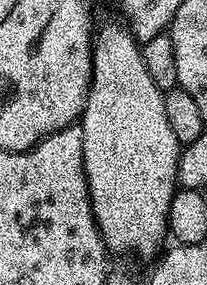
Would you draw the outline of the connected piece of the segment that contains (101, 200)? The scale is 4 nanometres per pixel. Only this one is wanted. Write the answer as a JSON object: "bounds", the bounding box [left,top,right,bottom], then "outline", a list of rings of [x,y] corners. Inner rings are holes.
{"bounds":[79,23,182,256],"outline":[[[124,23],[105,24],[96,29],[93,41],[93,81],[89,83],[89,97],[85,103],[85,109],[81,112],[79,127],[83,134],[83,158],[85,159],[85,177],[89,187],[89,201],[93,204],[93,217],[101,231],[101,237],[105,240],[106,249],[113,252],[134,252],[137,256],[158,255],[157,247],[161,244],[161,239],[166,239],[169,226],[169,211],[171,210],[171,198],[177,191],[177,160],[181,157],[182,145],[177,143],[175,134],[171,134],[171,125],[167,123],[167,113],[163,111],[163,98],[165,93],[159,86],[155,86],[155,81],[151,79],[151,74],[147,74],[147,66],[143,66],[143,54],[141,44],[133,37],[132,32]]]}

